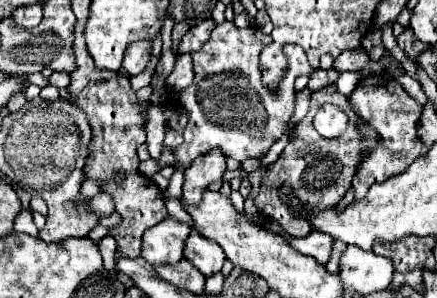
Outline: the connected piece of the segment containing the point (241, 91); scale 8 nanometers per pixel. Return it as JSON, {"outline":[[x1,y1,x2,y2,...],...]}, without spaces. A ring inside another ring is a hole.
{"outline":[[226,21,212,31,212,37,200,51,192,53,196,77,194,77,192,87,186,87,180,97,180,109,188,111,190,121,184,129,184,143,178,149,174,149,176,167,178,165,188,167,198,155,204,155,206,151,210,151,214,147,222,149,222,153,226,157,234,157,238,161,262,159,268,153,268,149,272,147,272,143,276,143,284,135,284,131,290,125,290,119,294,115,294,101,296,101,294,81,300,75,311,76,314,69,310,67,306,53,300,45,284,45,286,57,290,57,290,71,286,71,286,79,282,79,282,95,266,95,266,89,262,87,262,75,258,75,258,55,268,43,272,43,272,37,264,35,258,27,238,29,232,21]]}

